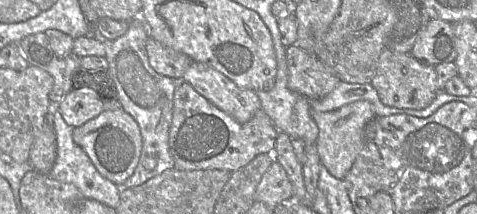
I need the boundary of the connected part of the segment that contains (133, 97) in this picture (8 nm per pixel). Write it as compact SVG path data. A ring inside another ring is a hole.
M140 17L129 21L127 32L121 37L107 41L105 58L107 72L117 90L122 109L138 123L142 136L142 150L138 165L121 186L121 189L139 186L149 179L174 167L169 150L169 131L173 113L173 97L178 80L157 73L149 64L146 42L150 37L147 26Z

